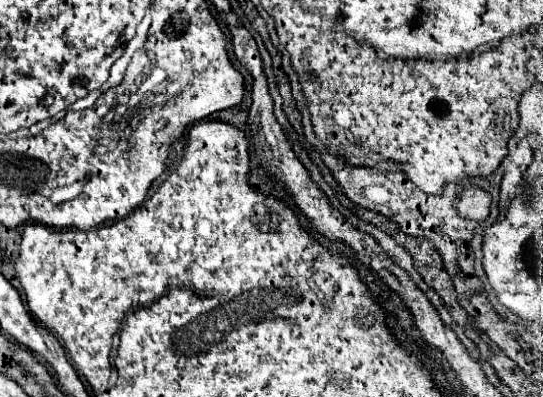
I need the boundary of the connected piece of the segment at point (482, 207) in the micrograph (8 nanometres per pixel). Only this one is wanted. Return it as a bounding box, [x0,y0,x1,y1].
[454,188,490,222]

